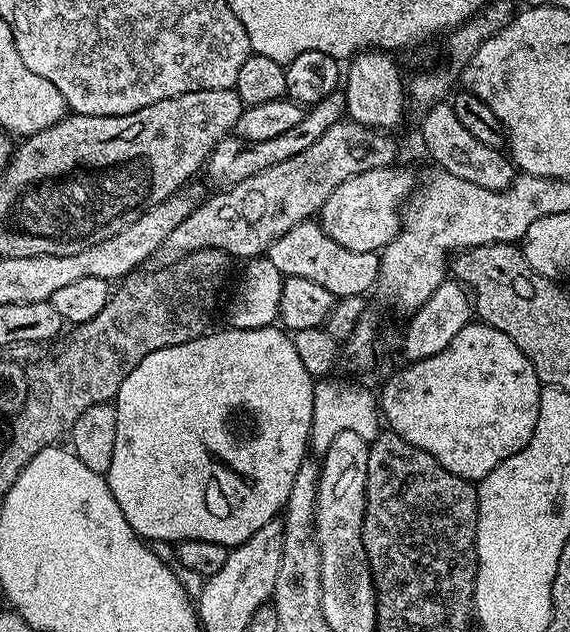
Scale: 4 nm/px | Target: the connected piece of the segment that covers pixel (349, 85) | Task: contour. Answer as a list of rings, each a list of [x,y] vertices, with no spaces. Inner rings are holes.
[[[366,49],[358,51],[348,60],[343,75],[345,110],[354,123],[374,127],[377,131],[392,132],[405,119],[407,107],[407,83],[401,80],[401,71],[397,68],[394,56],[384,49]]]

